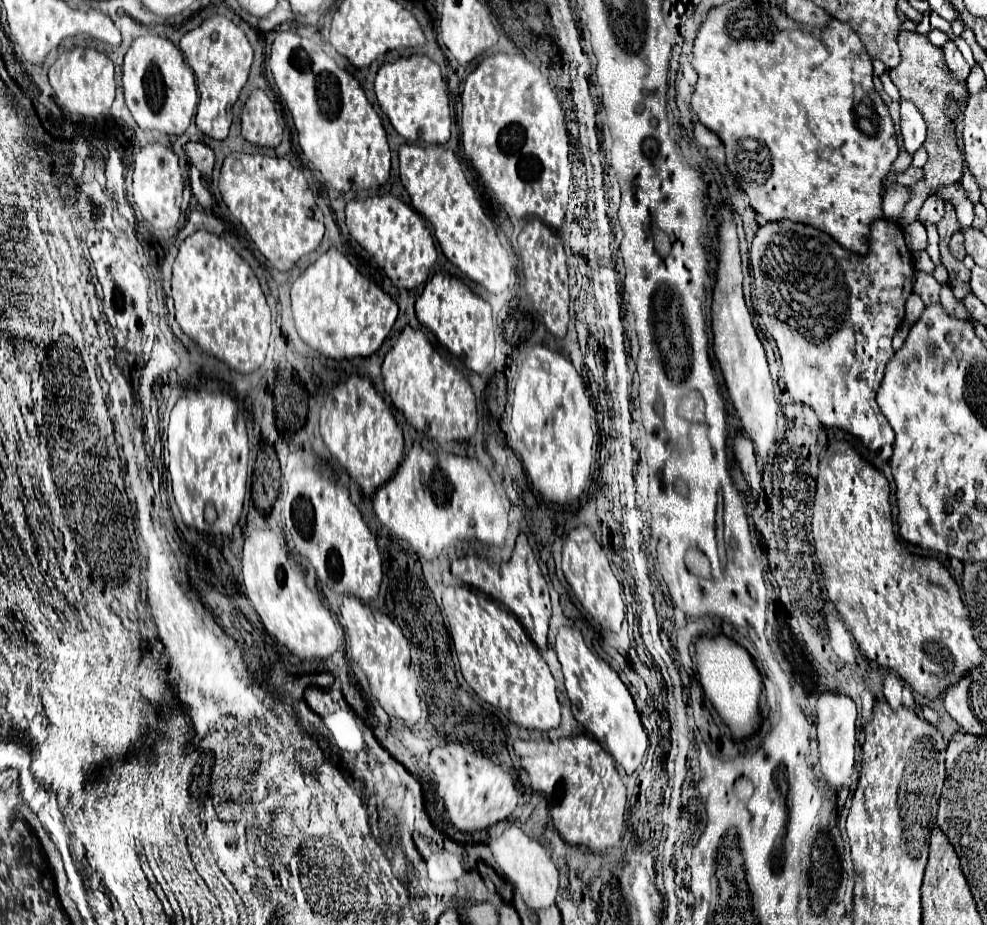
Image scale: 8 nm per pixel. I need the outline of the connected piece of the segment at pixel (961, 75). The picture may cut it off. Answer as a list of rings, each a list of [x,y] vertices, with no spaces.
[[[948,39],[946,45],[944,45],[942,49],[944,49],[946,63],[948,63],[948,67],[950,67],[952,75],[954,75],[954,79],[958,79],[958,81],[966,81],[966,75],[970,73],[970,67],[968,67],[964,55],[960,53],[960,49],[956,47],[954,39]]]

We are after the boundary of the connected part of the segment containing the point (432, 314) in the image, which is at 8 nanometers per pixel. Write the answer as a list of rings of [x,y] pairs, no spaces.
[[[436,273],[426,283],[422,295],[416,299],[416,317],[438,337],[444,347],[448,347],[454,357],[462,359],[464,365],[474,373],[482,373],[492,361],[496,347],[496,331],[490,303],[474,295],[470,287],[456,277],[448,273]]]

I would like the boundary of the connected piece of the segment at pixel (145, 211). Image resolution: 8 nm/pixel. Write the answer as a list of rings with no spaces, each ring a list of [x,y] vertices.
[[[150,143],[142,147],[134,159],[132,195],[142,217],[152,227],[172,229],[180,219],[180,203],[182,203],[182,173],[178,165],[178,155],[162,143]]]

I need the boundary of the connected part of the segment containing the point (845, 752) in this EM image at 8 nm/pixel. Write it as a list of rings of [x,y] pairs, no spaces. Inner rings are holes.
[[[822,693],[816,709],[816,727],[820,743],[820,771],[832,789],[844,789],[854,773],[854,743],[856,743],[856,705],[842,693]]]

